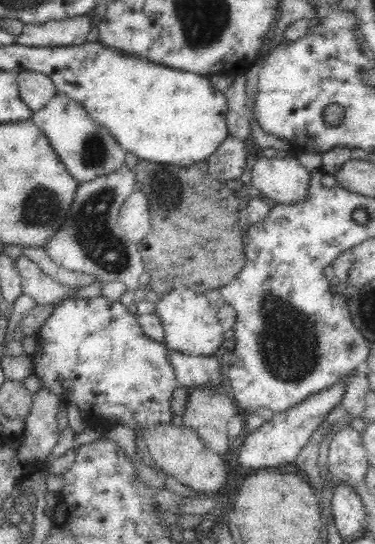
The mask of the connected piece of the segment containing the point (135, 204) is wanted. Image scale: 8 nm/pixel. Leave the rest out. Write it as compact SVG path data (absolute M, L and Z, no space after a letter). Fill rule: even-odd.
M140 189L126 198L118 217L119 226L129 242L137 244L151 229L148 199Z

